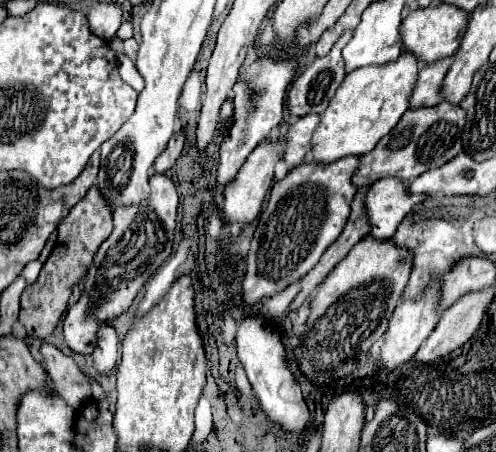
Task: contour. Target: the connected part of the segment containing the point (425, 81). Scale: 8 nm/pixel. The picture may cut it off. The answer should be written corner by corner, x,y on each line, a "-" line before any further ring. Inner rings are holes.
454,55
448,59
440,59
440,61
426,63
420,67
418,85
412,93
410,107
432,107
442,101
440,89
442,89
442,81
444,81
452,61
454,61

